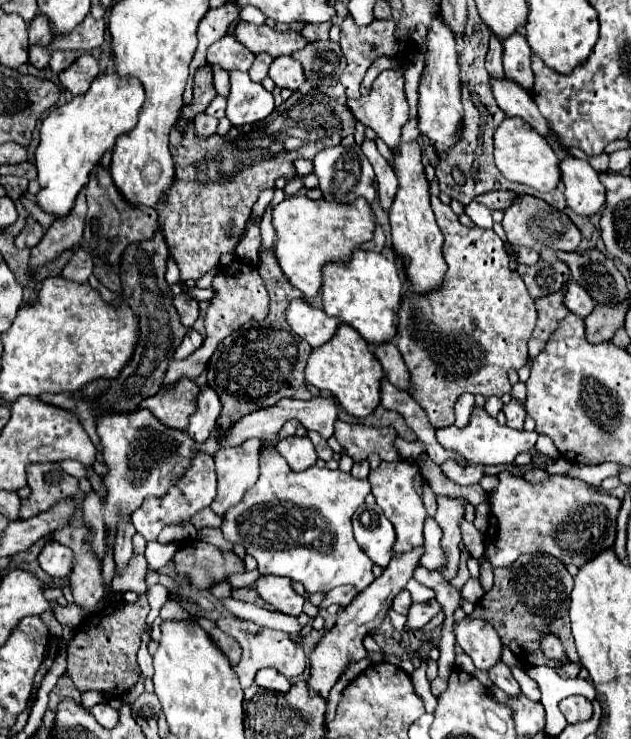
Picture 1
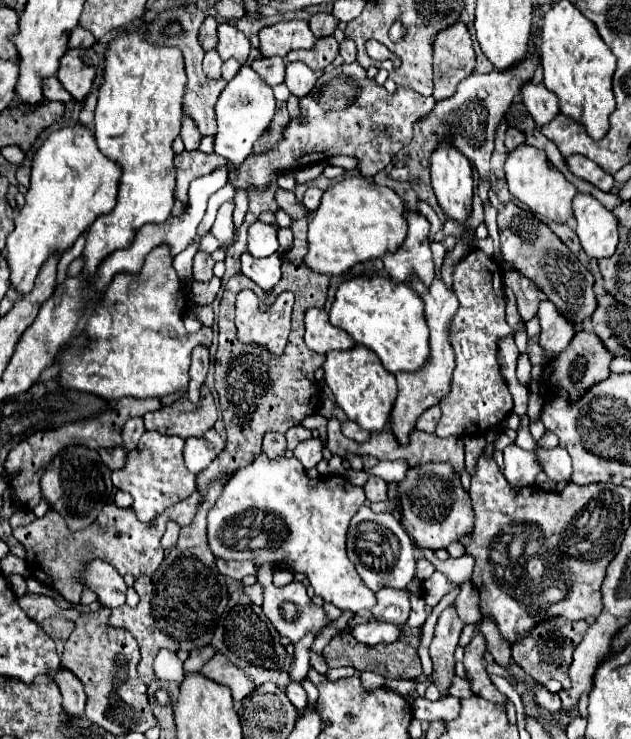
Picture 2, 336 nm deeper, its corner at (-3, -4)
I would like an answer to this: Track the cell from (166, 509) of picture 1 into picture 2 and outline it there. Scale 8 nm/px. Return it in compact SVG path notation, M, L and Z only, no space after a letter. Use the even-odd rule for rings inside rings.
M158 431L144 433L136 449L128 453L128 463L124 469L112 473L112 483L116 489L128 491L134 497L134 511L138 519L150 523L164 509L192 495L196 487L196 475L190 473L184 465L184 439L178 435L162 435Z

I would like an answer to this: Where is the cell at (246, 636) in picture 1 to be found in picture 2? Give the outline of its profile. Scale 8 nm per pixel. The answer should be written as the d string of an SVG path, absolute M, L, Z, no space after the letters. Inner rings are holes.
M216 653L202 669L200 675L204 675L206 679L212 679L220 685L230 687L234 701L244 699L246 695L250 695L250 691L254 689L254 685L250 683L250 679L246 677L246 673L238 667L234 667L222 653Z

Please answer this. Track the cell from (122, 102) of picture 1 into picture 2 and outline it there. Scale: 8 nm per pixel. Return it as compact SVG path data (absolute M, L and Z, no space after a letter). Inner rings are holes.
M74 125L50 133L36 151L26 205L20 209L14 231L6 237L4 247L4 257L10 267L10 283L18 295L32 291L34 279L50 255L68 251L100 215L114 209L118 179L120 167L100 153L94 133L88 127Z

